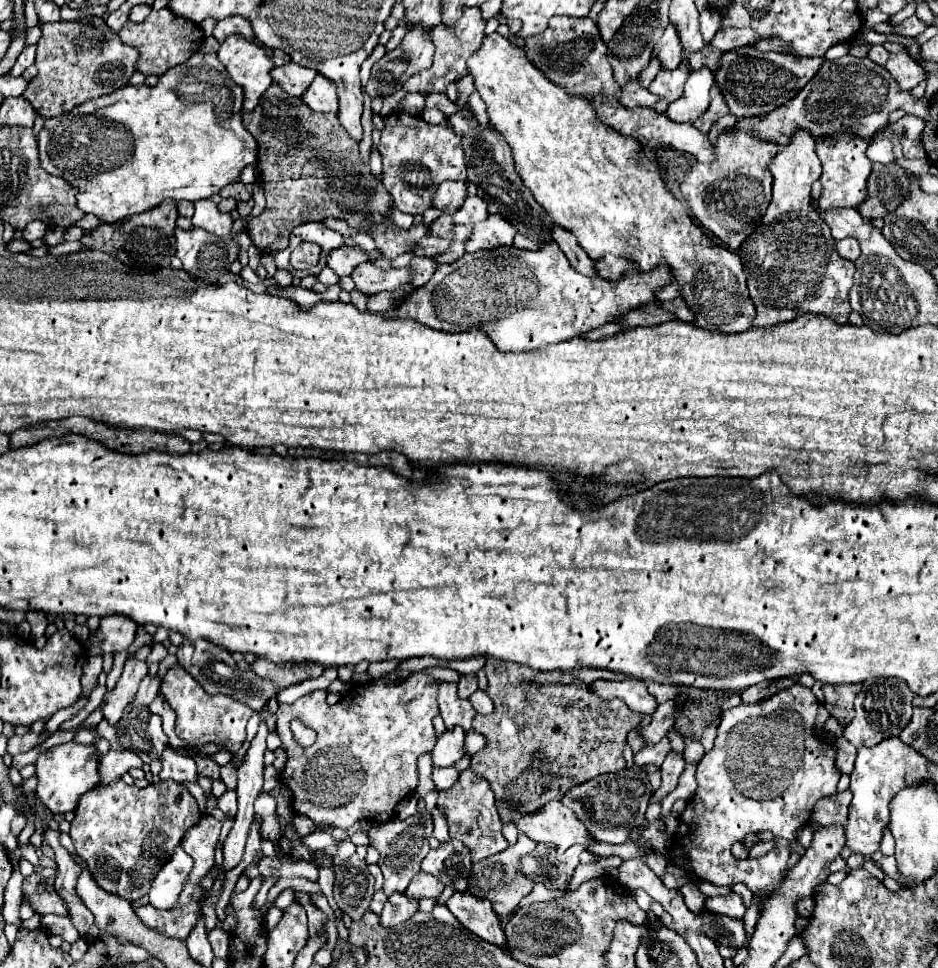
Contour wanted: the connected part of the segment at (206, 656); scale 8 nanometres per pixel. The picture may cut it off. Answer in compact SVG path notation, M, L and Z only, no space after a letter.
M185 639L183 645L177 651L179 663L187 669L187 673L193 675L193 679L209 693L209 695L217 695L217 693L225 693L231 699L239 701L239 703L249 703L249 707L253 711L263 709L263 705L279 695L279 687L273 685L271 679L263 679L257 677L253 671L243 671L237 667L237 663L233 661L231 653L227 653L225 649L219 649L217 645L211 645L209 641L189 641Z

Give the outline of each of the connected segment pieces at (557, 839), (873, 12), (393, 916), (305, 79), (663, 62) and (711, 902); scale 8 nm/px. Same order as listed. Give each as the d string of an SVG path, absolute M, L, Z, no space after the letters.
M549 801L539 807L535 813L521 815L519 811L511 813L511 821L521 833L537 843L555 843L559 851L569 849L575 843L593 845L593 839L583 831L583 823L569 813L559 801Z
M867 9L863 14L863 27L873 28L881 22L887 22L890 19L888 15L879 11L879 9Z
M393 893L381 913L381 923L383 927L395 927L401 921L407 921L419 907L417 899L407 897L405 893Z
M293 61L287 63L285 67L275 67L275 69L271 71L273 81L275 81L285 93L289 93L289 95L293 95L293 97L301 97L301 95L307 91L307 87L311 85L311 81L315 79L315 75L317 75L315 69L299 67L299 65L295 65Z
M669 25L661 39L655 43L653 55L659 59L659 65L663 69L675 69L681 63L681 49L679 49L679 35L675 33L675 27Z
M731 893L727 897L713 897L713 899L707 899L705 901L705 907L715 911L715 913L725 913L729 917L735 917L735 919L743 919L745 915L745 903L739 895Z

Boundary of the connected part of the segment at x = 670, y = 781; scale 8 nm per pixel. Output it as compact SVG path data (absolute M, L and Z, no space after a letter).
M671 751L669 755L667 755L667 759L663 761L663 765L661 765L661 787L653 793L653 797L651 797L651 803L657 803L657 801L661 801L669 791L673 791L675 787L677 787L677 779L679 779L679 775L683 773L683 769L685 769L685 759L681 757L681 753L677 753L677 751Z

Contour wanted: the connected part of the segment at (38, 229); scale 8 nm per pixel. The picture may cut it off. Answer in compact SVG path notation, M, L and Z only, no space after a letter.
M33 221L29 223L25 229L23 229L23 239L25 241L35 241L35 239L41 239L47 231L47 225L43 225L41 221Z

